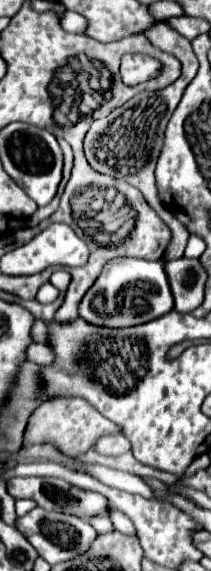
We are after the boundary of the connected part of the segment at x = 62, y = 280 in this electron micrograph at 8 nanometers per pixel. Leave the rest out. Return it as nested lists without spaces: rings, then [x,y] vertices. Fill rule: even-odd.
[[[55,270],[55,272],[51,274],[51,284],[53,284],[57,290],[61,290],[61,292],[67,290],[69,282],[71,282],[71,274],[69,274],[67,270]]]

